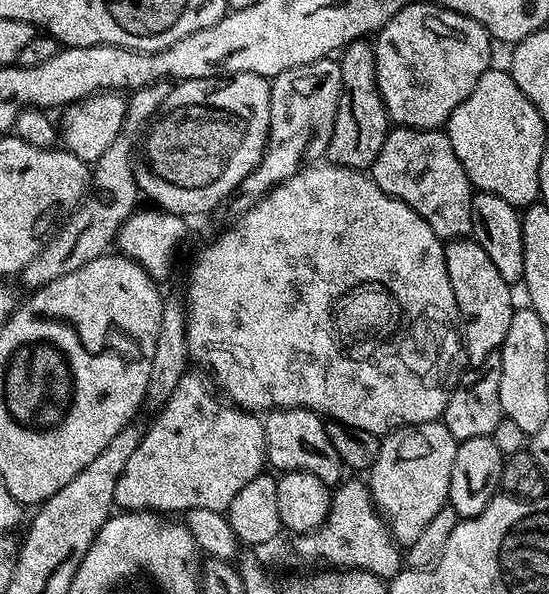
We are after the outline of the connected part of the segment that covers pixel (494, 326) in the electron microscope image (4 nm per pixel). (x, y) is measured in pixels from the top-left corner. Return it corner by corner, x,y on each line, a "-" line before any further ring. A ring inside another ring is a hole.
465,237
453,239
444,248
446,257
446,273
450,273
450,285
454,289
454,301
460,314
460,337
464,341
464,357
472,367
480,367
490,357
490,353
499,351
506,341
506,332
510,329
510,317
514,310
512,303
513,288
498,273
498,268
490,262
490,256
478,245
475,239

